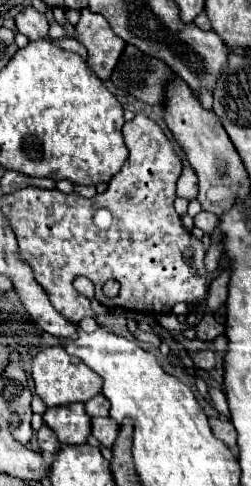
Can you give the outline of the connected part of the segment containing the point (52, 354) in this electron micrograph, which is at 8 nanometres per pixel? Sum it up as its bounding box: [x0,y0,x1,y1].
[31,346,101,406]

